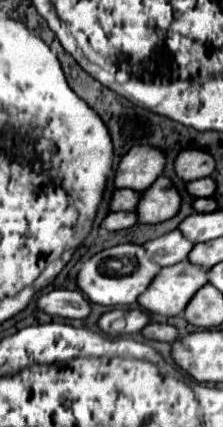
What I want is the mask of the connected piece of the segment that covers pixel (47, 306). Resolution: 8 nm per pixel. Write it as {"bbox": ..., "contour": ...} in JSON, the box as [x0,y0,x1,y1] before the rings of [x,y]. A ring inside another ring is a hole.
{"bbox":[38,289,92,319],"contour":[[[54,289],[38,299],[38,307],[48,315],[68,317],[68,319],[86,319],[92,313],[90,301],[80,291]]]}

